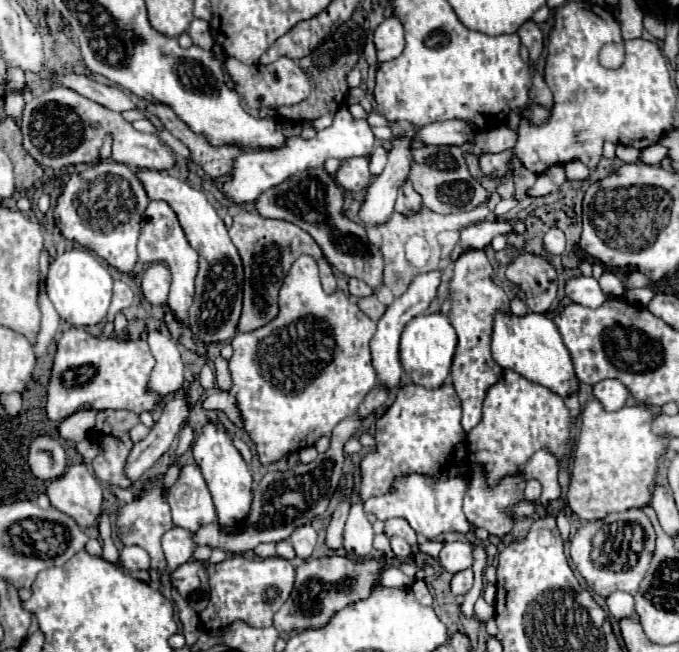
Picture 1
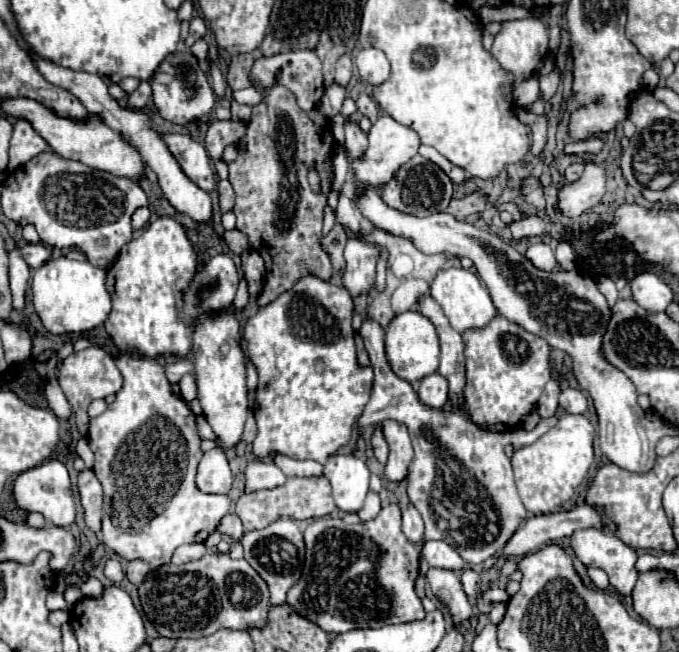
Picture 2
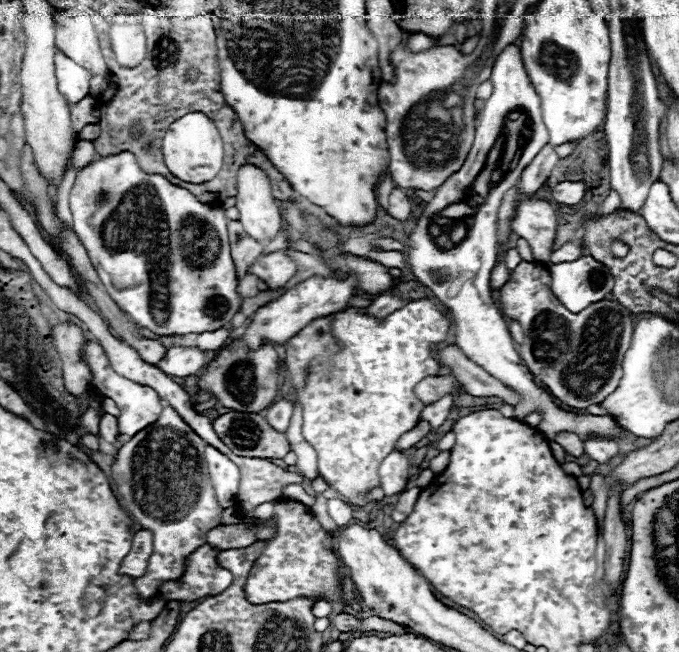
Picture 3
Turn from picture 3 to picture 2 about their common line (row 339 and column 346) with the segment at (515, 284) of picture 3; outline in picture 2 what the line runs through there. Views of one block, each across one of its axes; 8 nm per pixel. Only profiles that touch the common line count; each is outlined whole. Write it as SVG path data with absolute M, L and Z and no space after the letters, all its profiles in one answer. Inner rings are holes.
M396 502L384 504L374 520L346 524L340 518L310 520L304 530L306 560L300 582L288 590L288 604L304 618L316 622L328 634L342 634L356 628L384 628L422 620L424 608L414 592L414 582L420 570L420 544L410 542L400 526L400 508Z

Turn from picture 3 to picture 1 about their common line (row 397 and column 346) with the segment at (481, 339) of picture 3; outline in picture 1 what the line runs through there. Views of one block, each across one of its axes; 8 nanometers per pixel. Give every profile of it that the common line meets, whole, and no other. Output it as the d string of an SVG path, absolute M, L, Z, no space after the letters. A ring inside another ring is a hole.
M354 502L350 508L350 516L344 526L344 548L348 554L368 556L372 552L372 526L366 518L364 504Z

